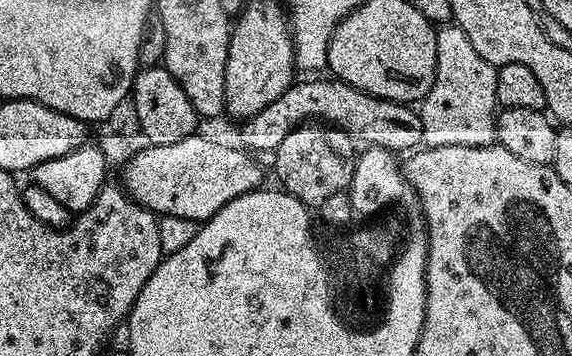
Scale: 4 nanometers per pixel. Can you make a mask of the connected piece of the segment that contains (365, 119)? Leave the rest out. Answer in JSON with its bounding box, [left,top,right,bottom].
[241,81,423,152]

